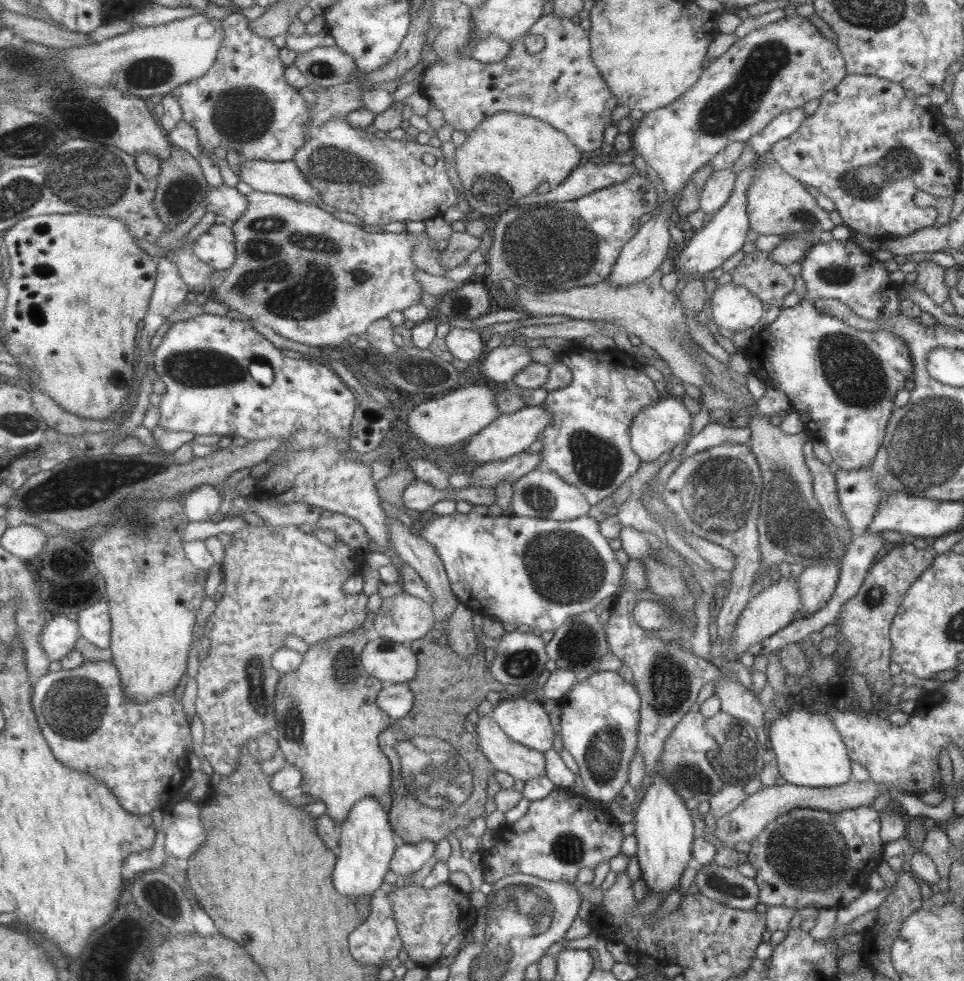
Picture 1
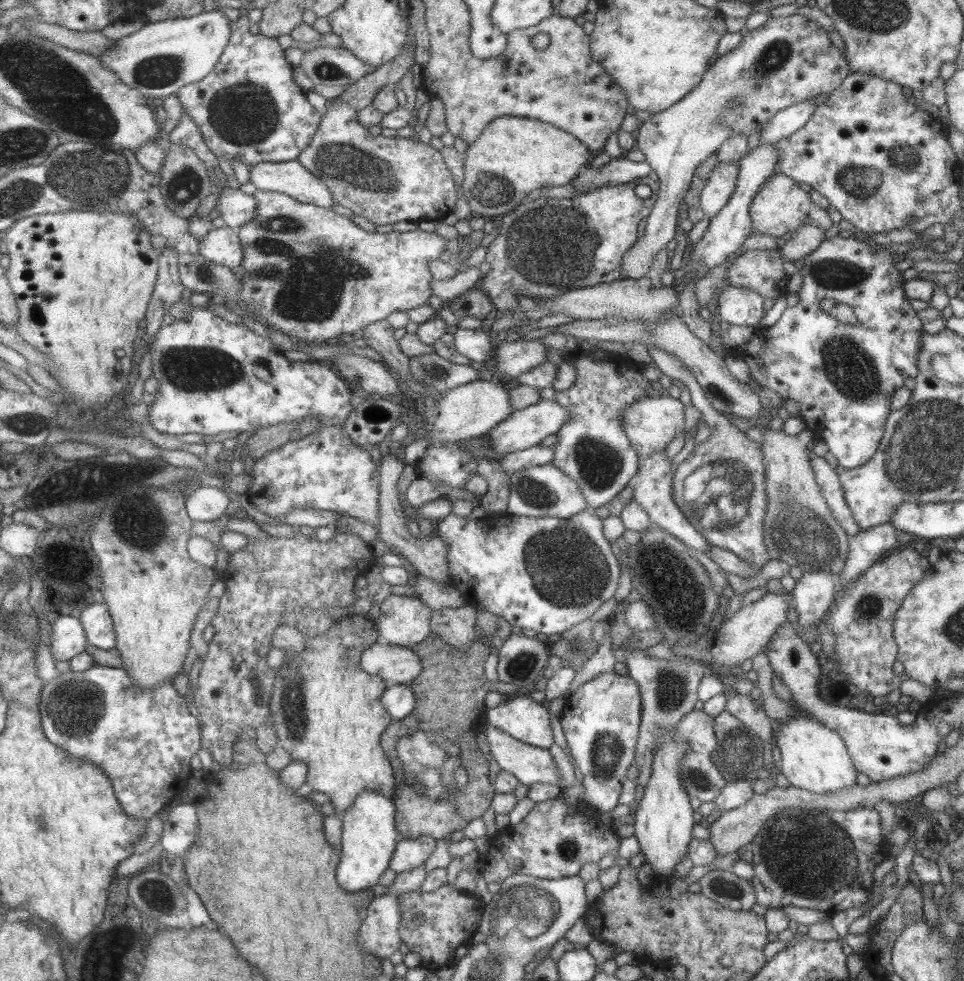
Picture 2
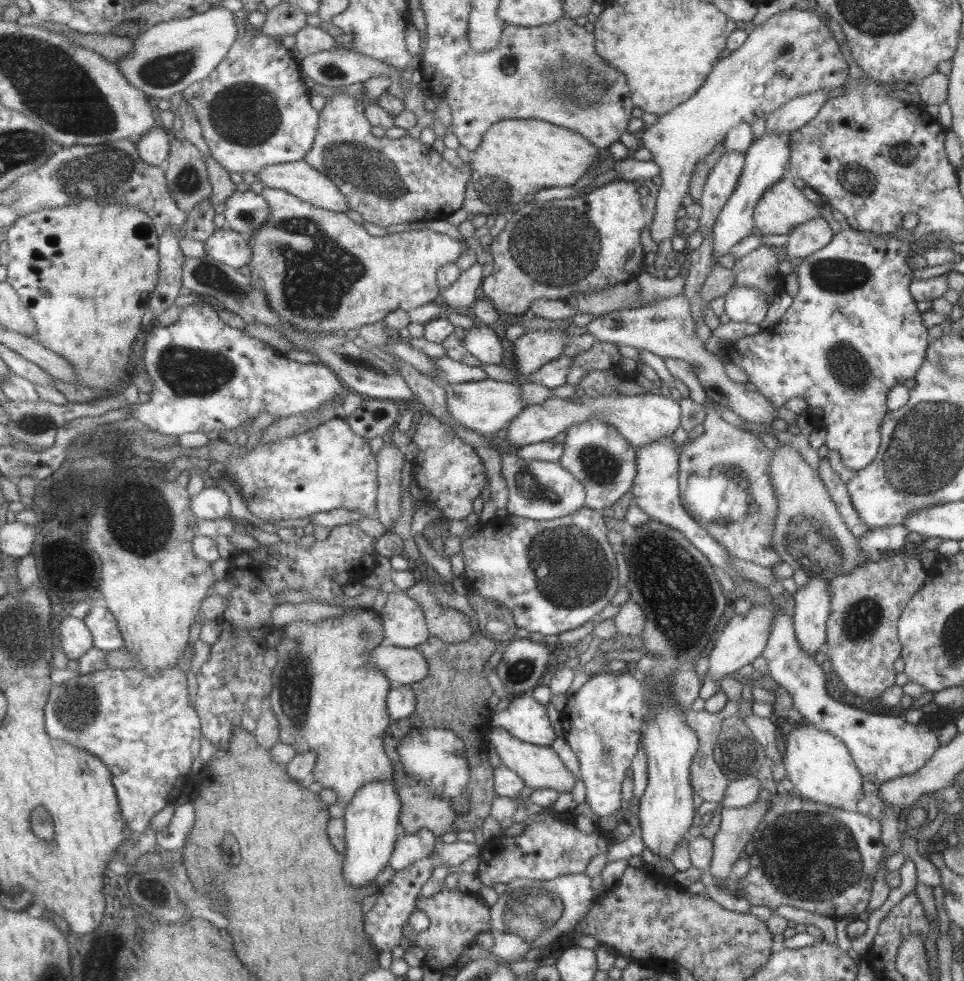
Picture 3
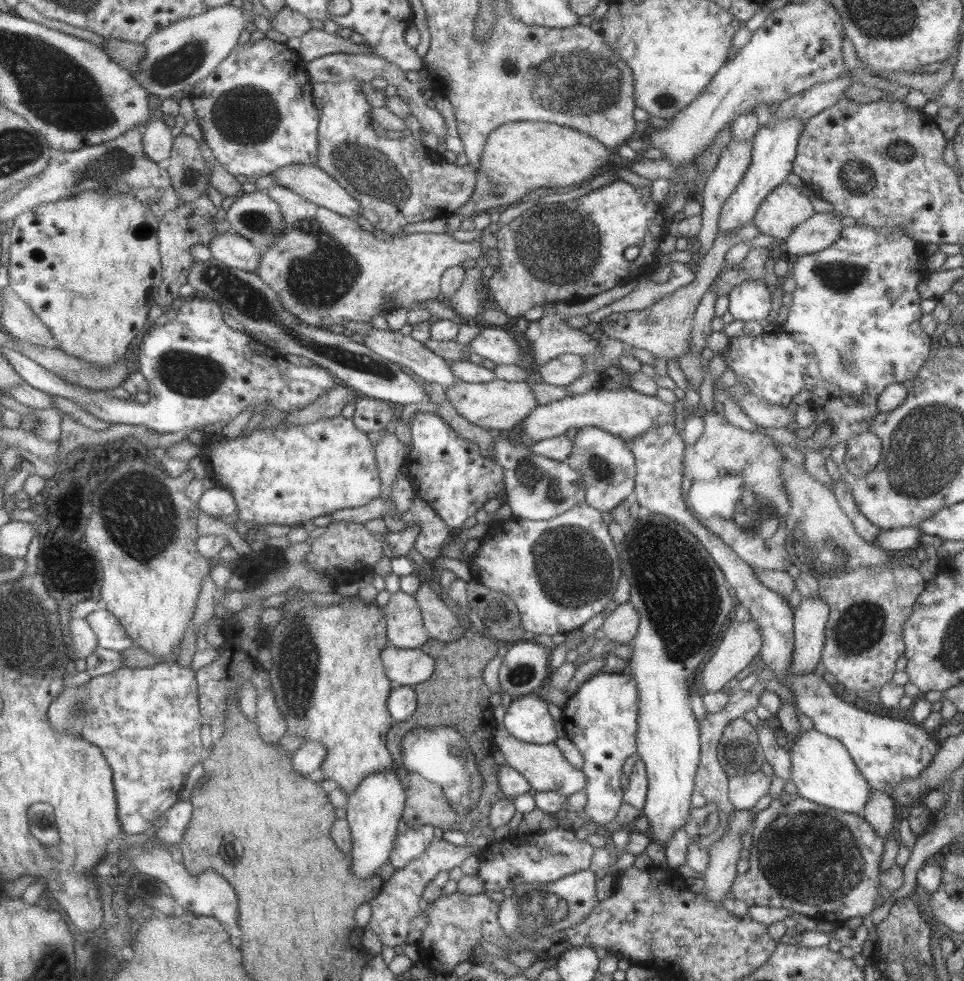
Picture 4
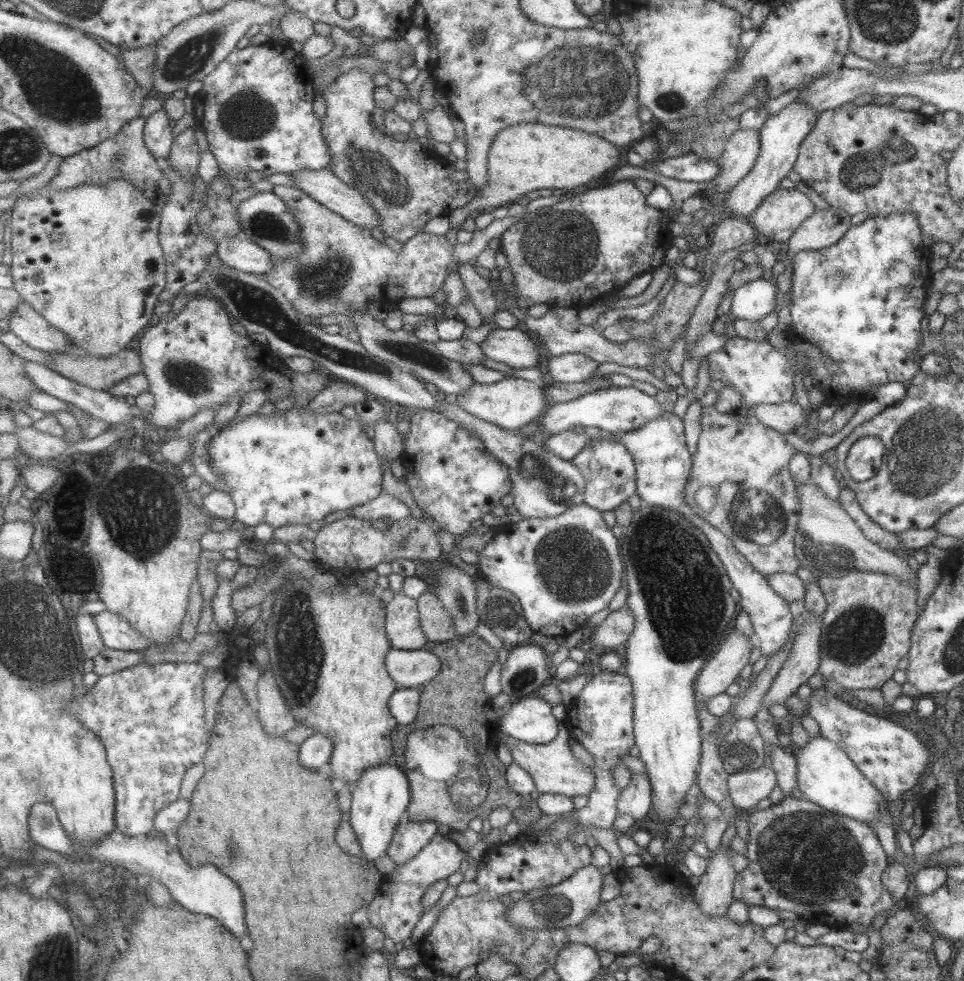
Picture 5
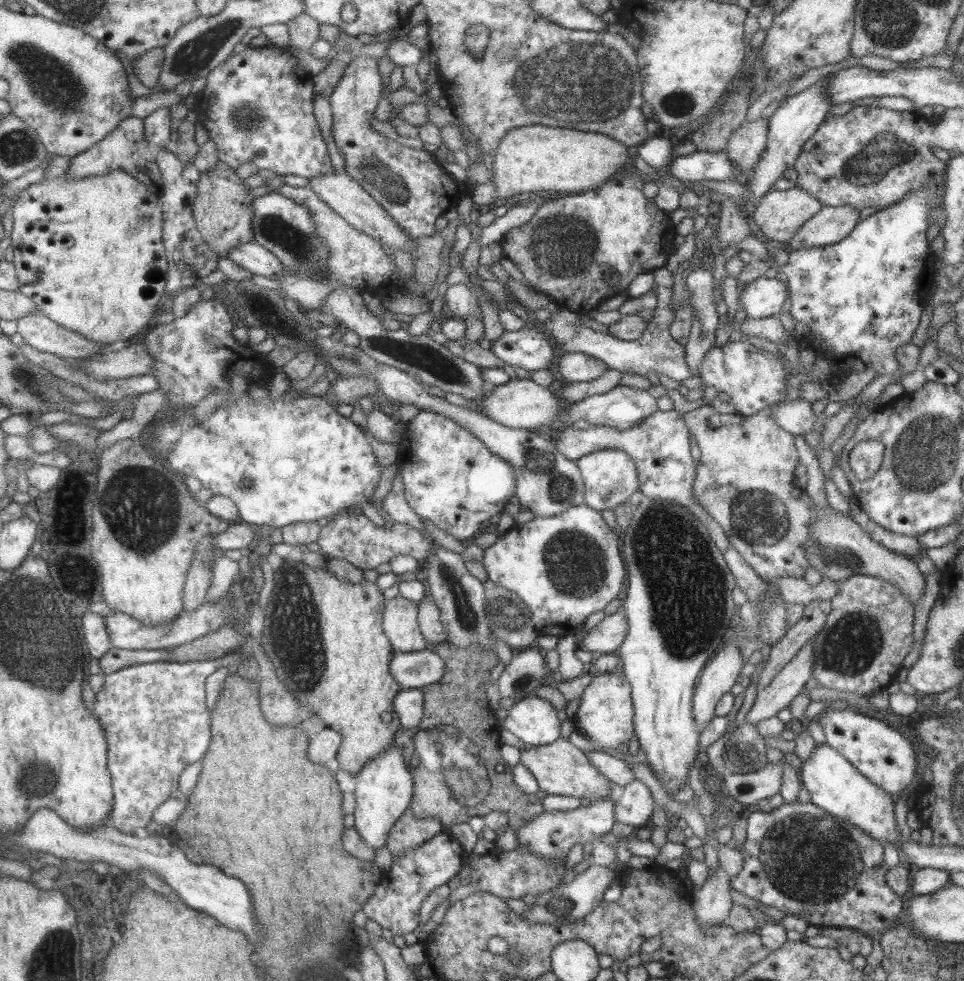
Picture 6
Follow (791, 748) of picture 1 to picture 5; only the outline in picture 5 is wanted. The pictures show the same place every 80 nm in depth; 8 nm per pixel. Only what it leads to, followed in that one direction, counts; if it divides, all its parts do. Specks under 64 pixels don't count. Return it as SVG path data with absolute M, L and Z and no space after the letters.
M821 735L811 738L803 748L792 749L796 762L796 783L802 797L831 812L870 824L876 821L882 794L861 774L845 754Z

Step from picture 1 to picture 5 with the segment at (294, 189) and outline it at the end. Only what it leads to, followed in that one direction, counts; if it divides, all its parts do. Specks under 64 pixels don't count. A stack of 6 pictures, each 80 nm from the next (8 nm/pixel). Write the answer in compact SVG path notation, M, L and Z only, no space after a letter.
M299 170L290 174L293 184L314 202L341 216L355 226L378 228L377 213L353 187L339 181L331 170Z

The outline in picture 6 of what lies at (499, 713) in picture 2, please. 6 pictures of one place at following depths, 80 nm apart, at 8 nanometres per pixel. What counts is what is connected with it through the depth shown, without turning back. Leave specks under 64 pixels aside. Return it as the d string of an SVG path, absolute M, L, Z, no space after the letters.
M535 695L516 701L499 727L514 734L525 746L543 746L559 738L561 722L550 702Z

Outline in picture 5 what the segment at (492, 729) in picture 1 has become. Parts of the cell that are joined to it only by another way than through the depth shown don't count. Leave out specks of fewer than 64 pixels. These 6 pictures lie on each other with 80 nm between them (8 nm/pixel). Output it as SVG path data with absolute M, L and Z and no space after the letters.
M559 726L556 738L546 744L528 744L513 738L503 738L498 744L507 747L512 763L531 777L534 789L539 793L562 794L573 797L577 795L588 796L594 785L594 778L588 766L577 762L569 751L569 734L565 726Z

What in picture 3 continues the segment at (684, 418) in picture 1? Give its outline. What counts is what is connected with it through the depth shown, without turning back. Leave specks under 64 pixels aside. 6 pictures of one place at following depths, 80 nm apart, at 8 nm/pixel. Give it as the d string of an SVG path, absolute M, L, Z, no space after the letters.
M641 393L636 395L608 396L607 398L582 398L582 400L565 400L559 397L546 398L542 404L528 405L508 422L505 430L504 447L525 446L552 439L559 432L563 432L568 426L586 421L589 418L597 418L610 427L618 430L627 442L637 451L642 446L662 436L671 436L679 426L680 408L677 401L671 397L657 394Z

